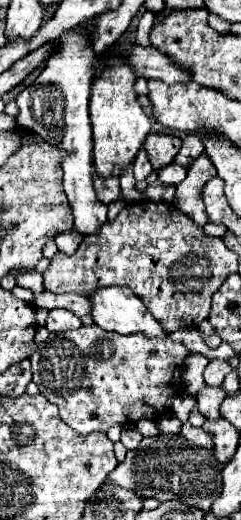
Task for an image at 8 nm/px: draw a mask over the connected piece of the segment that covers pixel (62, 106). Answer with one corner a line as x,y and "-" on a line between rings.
80,24
60,36
58,52
46,62
42,74
16,96
16,104
20,108
16,120
22,128
68,152
68,156
62,160
64,192
74,212
74,230
82,236
90,236
106,222
108,208
96,198
92,186
92,130
88,118
88,98
94,78
90,72
94,52
90,50
88,32
82,30
84,26
86,24

